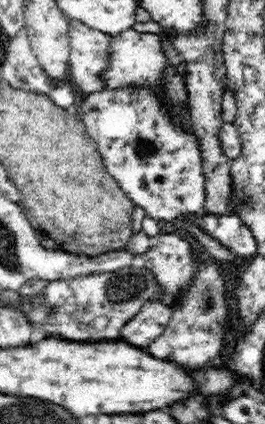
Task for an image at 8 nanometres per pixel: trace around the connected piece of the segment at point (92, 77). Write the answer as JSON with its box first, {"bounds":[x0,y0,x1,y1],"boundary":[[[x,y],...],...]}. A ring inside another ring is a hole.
{"bounds":[69,21,113,96],"boundary":[[[69,21],[69,82],[86,96],[105,90],[102,73],[108,69],[113,36],[87,27],[82,21]]]}

